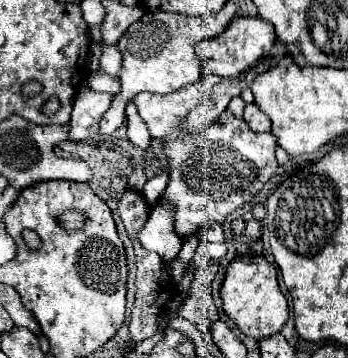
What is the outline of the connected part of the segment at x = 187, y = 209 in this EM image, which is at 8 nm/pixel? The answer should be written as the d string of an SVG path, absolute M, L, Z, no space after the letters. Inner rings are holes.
M202 80L184 86L172 94L150 94L140 92L134 96L140 118L146 122L152 138L162 140L164 152L170 162L170 182L162 198L176 206L174 228L178 236L186 238L190 232L198 230L206 220L224 222L226 216L240 210L250 202L254 194L276 174L278 162L274 156L276 136L256 134L248 128L242 118L226 112L220 120L200 134L182 134L178 122L210 94L210 86Z

